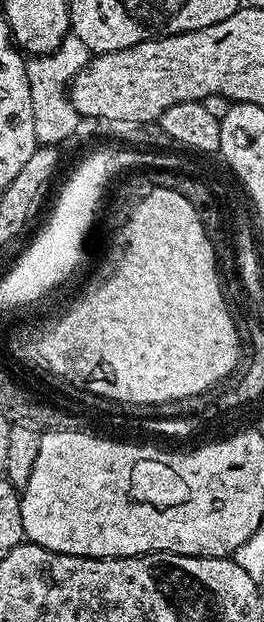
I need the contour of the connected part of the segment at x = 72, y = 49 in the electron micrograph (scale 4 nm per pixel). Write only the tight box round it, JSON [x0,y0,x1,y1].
[26,35,92,147]

